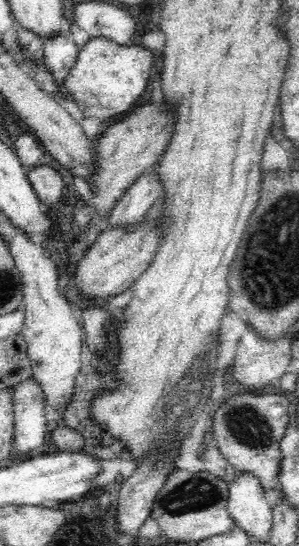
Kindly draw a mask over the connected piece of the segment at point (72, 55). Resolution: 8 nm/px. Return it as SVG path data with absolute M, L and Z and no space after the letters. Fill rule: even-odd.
M59 35L44 41L43 50L42 61L45 66L52 71L55 82L63 83L71 67L74 66L79 48L71 37Z

